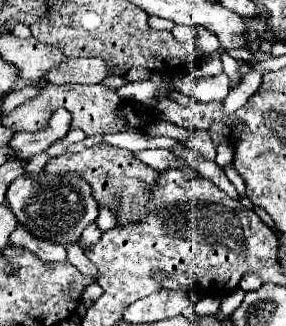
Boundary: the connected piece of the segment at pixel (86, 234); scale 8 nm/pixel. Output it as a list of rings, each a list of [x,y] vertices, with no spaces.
[[[92,223],[92,225],[88,225],[84,231],[82,231],[82,239],[80,239],[80,247],[82,249],[86,249],[86,247],[90,247],[92,243],[96,243],[100,239],[100,229],[96,227],[96,223]]]

